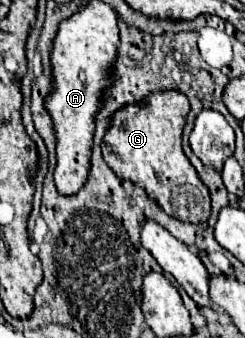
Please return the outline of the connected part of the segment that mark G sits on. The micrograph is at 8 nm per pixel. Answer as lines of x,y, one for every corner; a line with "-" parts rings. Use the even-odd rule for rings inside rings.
181,91
153,93
147,97
147,103
127,105
115,113
101,151
103,159
117,177
143,187
169,217
201,223
211,215
211,199
207,185
201,181
195,167
181,149
187,113
189,101

